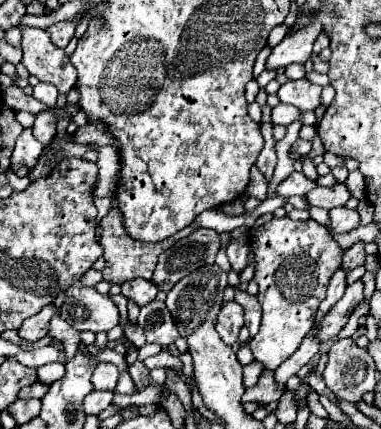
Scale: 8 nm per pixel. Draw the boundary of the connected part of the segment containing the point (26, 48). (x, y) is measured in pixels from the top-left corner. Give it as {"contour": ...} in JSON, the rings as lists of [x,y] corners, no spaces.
{"contour":[[[23,28],[23,40],[21,40],[21,50],[23,50],[23,64],[29,70],[31,76],[37,76],[41,82],[51,82],[57,86],[59,92],[69,92],[71,86],[77,82],[77,72],[65,54],[63,48],[57,48],[51,38],[47,36],[45,30],[41,28]]]}

